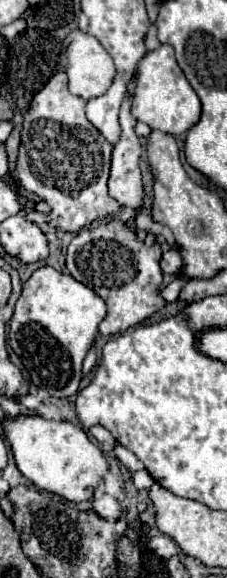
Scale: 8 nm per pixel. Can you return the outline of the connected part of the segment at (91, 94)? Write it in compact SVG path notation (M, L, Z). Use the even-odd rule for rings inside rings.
M72 31L63 44L66 47L66 75L70 79L68 87L72 95L84 101L96 99L108 91L116 77L116 65L106 53L106 49L82 31Z

